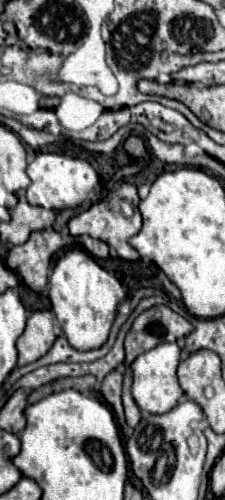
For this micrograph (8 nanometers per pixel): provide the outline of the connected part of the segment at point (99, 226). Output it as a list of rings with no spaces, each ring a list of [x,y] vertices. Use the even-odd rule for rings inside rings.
[[[123,182],[123,185],[122,198],[126,198],[126,200],[134,206],[134,214],[132,214],[130,218],[126,218],[122,212],[112,210],[110,204],[108,204],[108,200],[100,200],[100,202],[96,202],[96,204],[92,204],[92,206],[90,206],[86,212],[82,212],[80,216],[72,218],[72,220],[68,222],[68,228],[70,228],[70,234],[72,234],[72,236],[88,234],[88,236],[92,236],[92,238],[98,238],[98,240],[106,242],[118,257],[128,261],[136,261],[138,260],[138,252],[128,244],[128,238],[134,236],[134,234],[140,230],[140,226],[142,226],[142,218],[140,218],[140,212],[138,212],[138,200],[140,200],[140,198],[138,198],[137,187],[135,185],[128,182]]]

